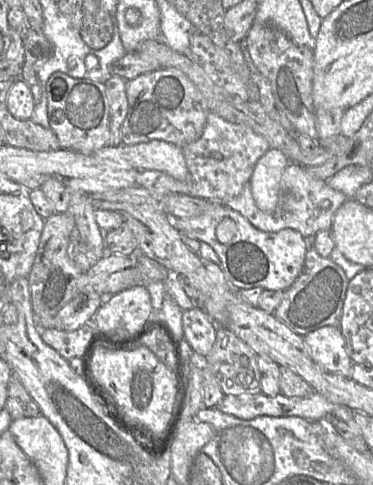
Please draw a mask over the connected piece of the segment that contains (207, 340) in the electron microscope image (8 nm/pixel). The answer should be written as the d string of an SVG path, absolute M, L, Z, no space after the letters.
M193 307L183 311L182 323L184 339L191 350L207 356L215 343L218 330L214 321L201 307Z

